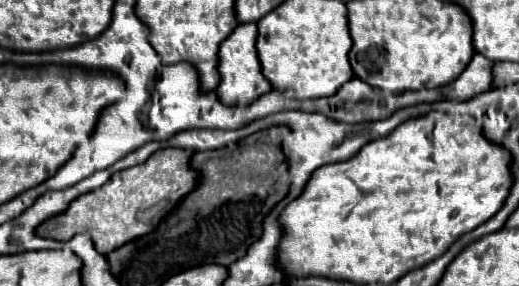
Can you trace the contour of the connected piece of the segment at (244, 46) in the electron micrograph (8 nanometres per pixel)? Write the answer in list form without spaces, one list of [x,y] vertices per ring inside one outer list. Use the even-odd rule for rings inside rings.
[[[240,23],[232,35],[220,45],[220,65],[218,71],[222,73],[220,85],[218,85],[218,97],[226,105],[240,105],[240,103],[252,103],[260,95],[268,93],[272,85],[262,73],[258,51],[256,51],[256,37],[258,37],[258,25],[256,23]]]

